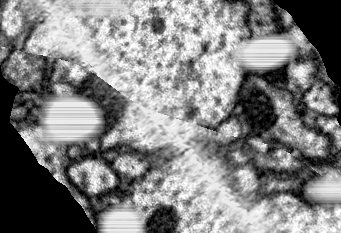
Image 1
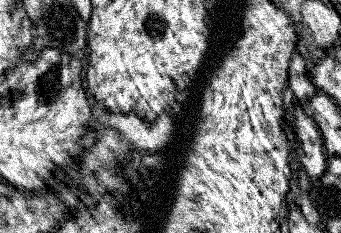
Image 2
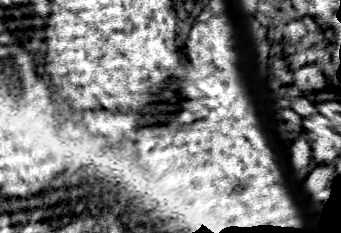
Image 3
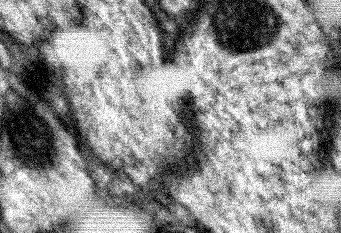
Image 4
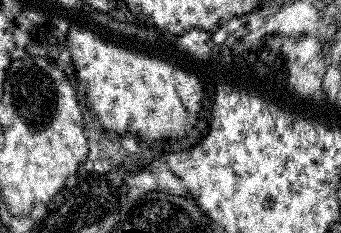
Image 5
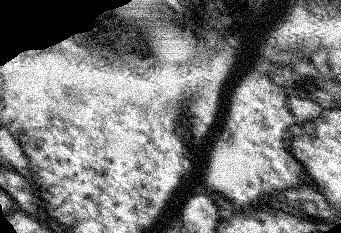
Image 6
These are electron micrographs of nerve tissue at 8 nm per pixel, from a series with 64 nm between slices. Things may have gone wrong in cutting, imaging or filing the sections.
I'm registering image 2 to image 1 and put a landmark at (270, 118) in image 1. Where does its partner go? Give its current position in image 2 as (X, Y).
(136, 205)

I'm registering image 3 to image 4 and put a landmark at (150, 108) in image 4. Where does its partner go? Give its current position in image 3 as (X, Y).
(131, 69)

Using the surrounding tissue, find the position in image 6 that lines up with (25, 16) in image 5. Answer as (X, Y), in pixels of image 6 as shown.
(336, 93)

